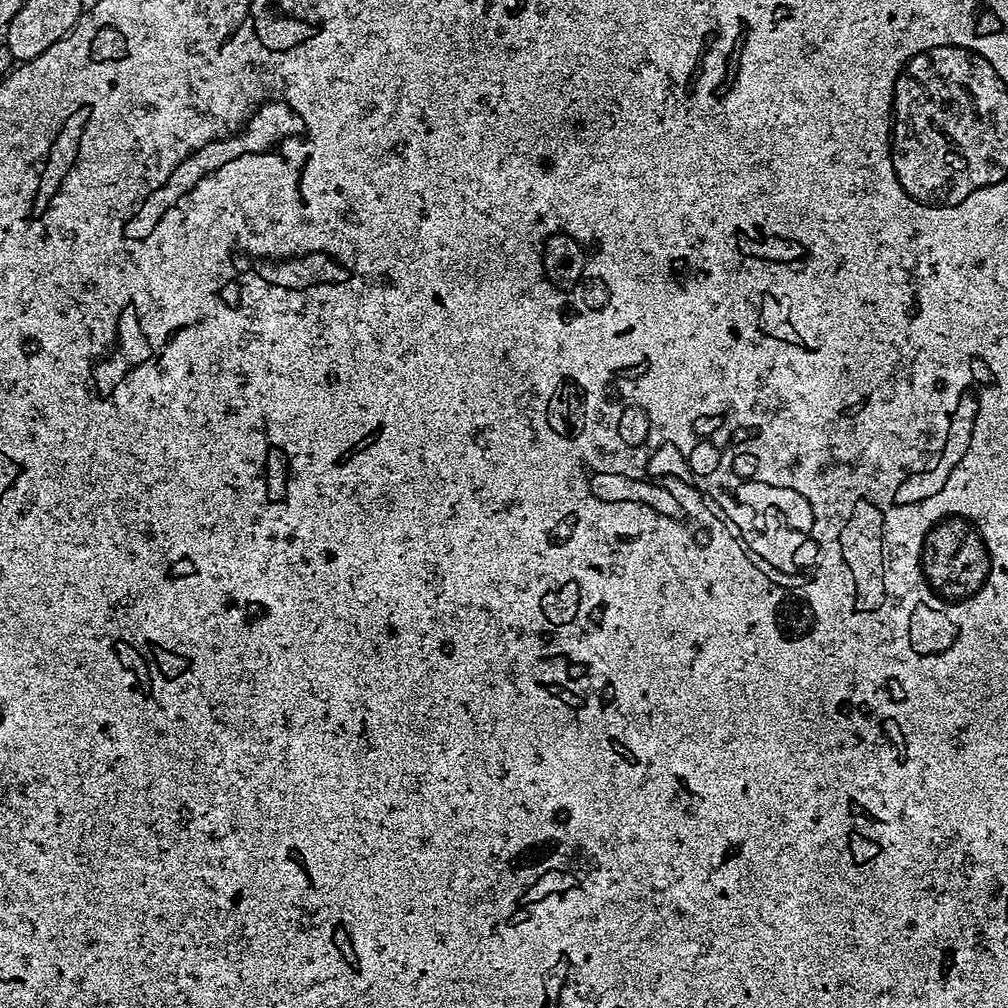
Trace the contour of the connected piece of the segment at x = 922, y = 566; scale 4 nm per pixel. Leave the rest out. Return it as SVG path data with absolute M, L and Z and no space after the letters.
M940 512L940 516L932 516L932 524L920 532L916 572L920 572L920 584L928 588L928 596L932 596L936 604L944 604L944 608L960 608L960 604L976 600L976 596L988 588L988 580L992 580L992 548L988 548L988 536L984 536L980 520L976 520L976 516L968 516L968 512Z

